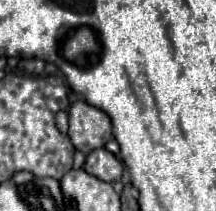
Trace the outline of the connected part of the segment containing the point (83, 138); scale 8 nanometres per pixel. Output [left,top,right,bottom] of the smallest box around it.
[69,100,113,154]

